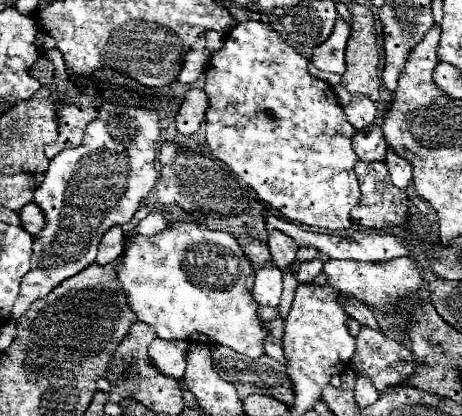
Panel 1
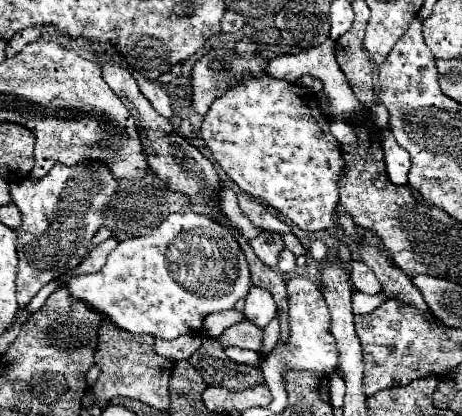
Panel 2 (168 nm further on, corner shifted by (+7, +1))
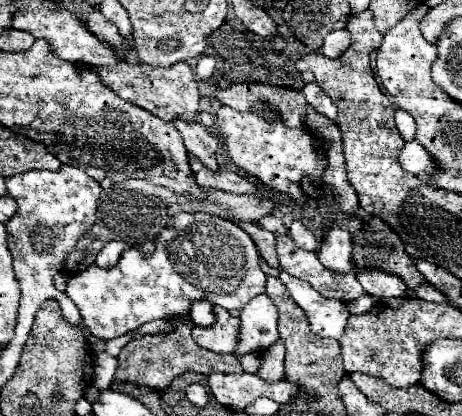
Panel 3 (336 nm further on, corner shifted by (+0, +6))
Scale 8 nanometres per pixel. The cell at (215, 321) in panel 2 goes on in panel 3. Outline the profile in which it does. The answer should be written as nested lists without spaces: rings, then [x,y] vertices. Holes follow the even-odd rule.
[[[196,299],[190,305],[190,319],[196,325],[210,325],[212,323],[212,303],[206,299]]]

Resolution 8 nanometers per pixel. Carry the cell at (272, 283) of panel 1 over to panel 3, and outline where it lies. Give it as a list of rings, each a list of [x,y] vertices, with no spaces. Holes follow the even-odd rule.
[[[268,295],[254,297],[240,311],[240,333],[234,347],[234,355],[242,357],[246,353],[262,353],[272,347],[278,337],[276,327],[276,307]]]

